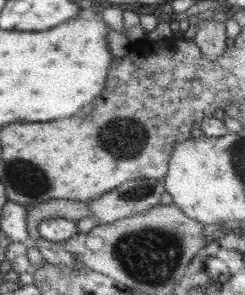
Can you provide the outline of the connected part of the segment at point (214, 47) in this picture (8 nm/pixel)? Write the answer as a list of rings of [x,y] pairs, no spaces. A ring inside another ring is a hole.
[[[213,19],[200,21],[197,32],[193,37],[193,44],[201,50],[205,60],[217,60],[225,52],[225,25]]]

